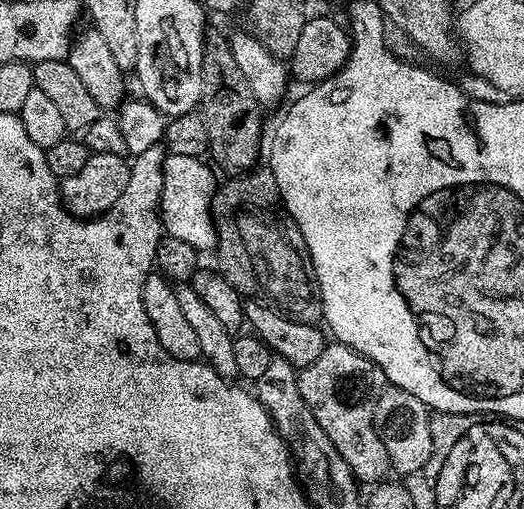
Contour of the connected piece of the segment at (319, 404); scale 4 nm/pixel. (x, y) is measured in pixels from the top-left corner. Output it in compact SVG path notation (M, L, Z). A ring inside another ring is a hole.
M340 343L326 344L323 355L311 367L297 374L299 395L311 407L311 415L327 431L327 439L335 443L335 451L343 455L343 463L351 467L353 476L362 486L372 487L390 476L387 447L375 431L375 407L379 395L387 388L385 373L371 359Z

